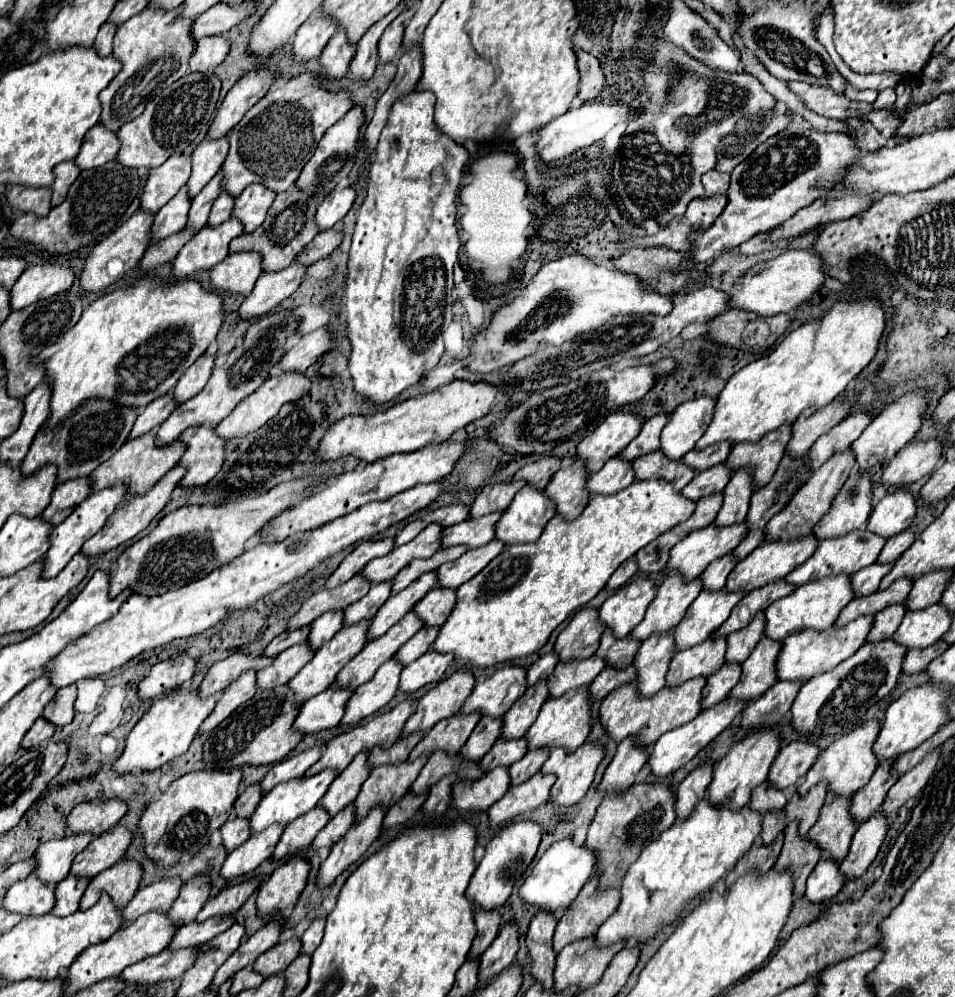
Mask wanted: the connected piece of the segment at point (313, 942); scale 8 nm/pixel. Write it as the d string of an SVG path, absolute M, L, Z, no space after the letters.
M316 918L316 920L312 920L310 928L304 932L304 936L302 936L302 952L304 954L312 954L318 948L318 944L322 942L324 922L326 922L324 918Z

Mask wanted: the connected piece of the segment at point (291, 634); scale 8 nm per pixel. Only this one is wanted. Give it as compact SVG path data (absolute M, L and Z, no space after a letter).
M310 624L304 626L304 628L288 630L288 632L276 636L276 638L268 644L268 648L264 650L264 656L278 656L282 650L286 650L286 648L290 648L290 646L294 646L294 644L302 644L302 642L306 642L306 638L308 638L308 630L310 630Z

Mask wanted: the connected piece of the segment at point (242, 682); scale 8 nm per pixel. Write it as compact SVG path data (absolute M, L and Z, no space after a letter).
M248 670L244 672L236 682L232 682L224 694L220 696L220 702L216 704L216 710L212 712L212 718L208 718L208 722L204 722L204 726L200 728L200 734L212 730L214 726L218 726L224 718L228 718L240 704L244 704L246 700L250 700L256 694L256 670Z

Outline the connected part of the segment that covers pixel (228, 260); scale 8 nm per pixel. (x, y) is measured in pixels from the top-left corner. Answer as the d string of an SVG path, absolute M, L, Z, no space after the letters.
M230 252L220 264L212 268L212 286L236 294L250 294L256 278L262 274L260 252Z

